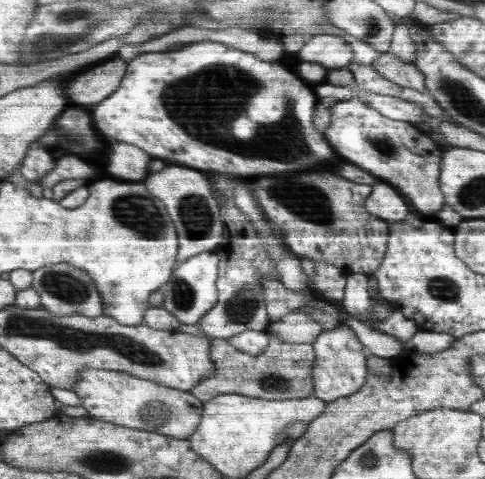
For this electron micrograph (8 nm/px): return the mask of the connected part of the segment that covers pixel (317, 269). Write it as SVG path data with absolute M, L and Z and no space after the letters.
M301 257L307 277L315 284L315 289L328 300L341 299L345 289L345 277L339 273L339 267L317 263L309 257Z

